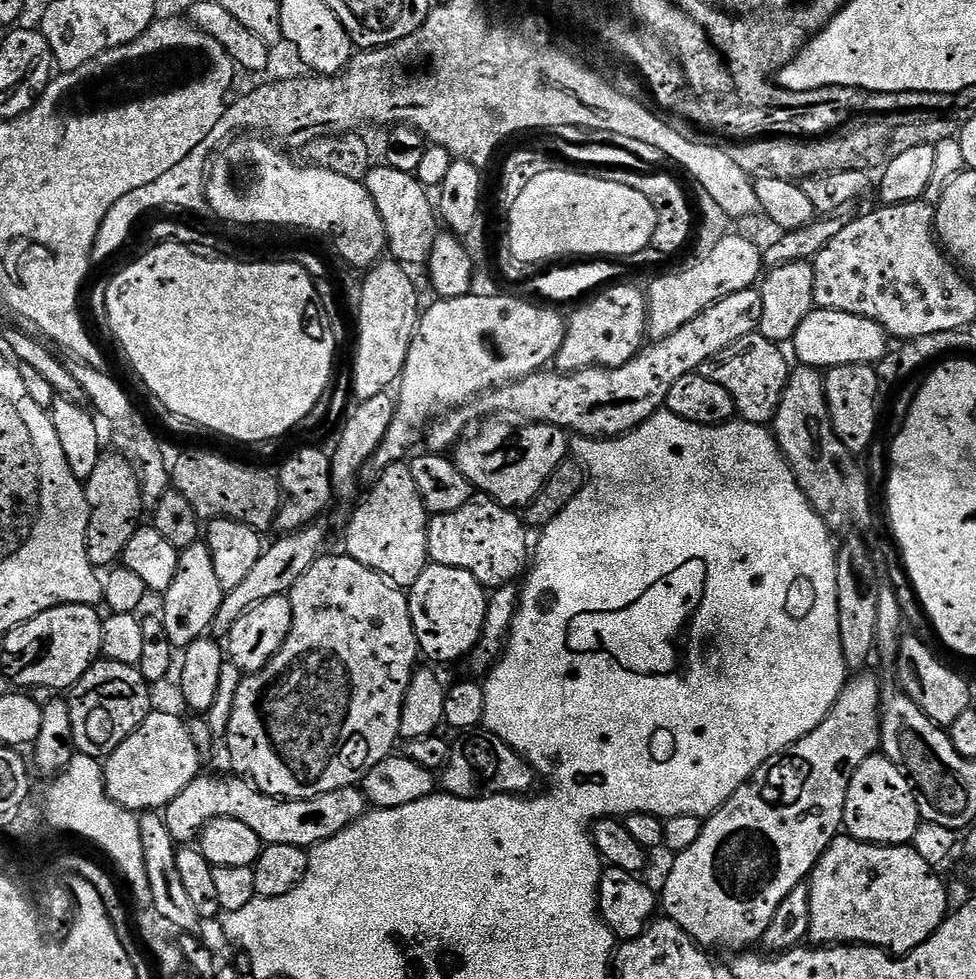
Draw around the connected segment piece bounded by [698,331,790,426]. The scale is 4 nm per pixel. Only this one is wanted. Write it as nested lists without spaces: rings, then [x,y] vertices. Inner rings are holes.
[[[755,331],[746,338],[738,338],[738,342],[726,346],[726,350],[714,354],[714,358],[707,360],[698,371],[700,375],[710,378],[710,382],[718,382],[718,386],[723,386],[730,393],[739,419],[768,426],[775,421],[782,394],[788,385],[790,367],[784,351],[781,345],[770,342],[759,331]]]

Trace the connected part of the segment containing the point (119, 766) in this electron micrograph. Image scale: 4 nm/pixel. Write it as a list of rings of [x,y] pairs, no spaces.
[[[153,710],[138,730],[103,761],[108,796],[118,806],[137,814],[163,810],[201,775],[200,756],[202,749],[194,742],[187,719],[184,721],[172,712]]]

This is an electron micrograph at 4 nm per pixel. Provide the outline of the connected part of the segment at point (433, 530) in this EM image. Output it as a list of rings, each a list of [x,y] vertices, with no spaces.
[[[477,495],[462,510],[445,516],[432,516],[428,522],[428,559],[433,564],[470,570],[485,589],[503,588],[521,579],[530,564],[529,529],[515,511],[503,508],[491,496]]]

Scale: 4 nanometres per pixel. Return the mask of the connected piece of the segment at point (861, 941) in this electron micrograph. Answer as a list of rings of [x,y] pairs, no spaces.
[[[841,834],[833,840],[831,846],[820,855],[820,861],[812,870],[808,889],[810,890],[810,930],[808,940],[816,946],[867,946],[887,950],[892,954],[907,954],[912,952],[922,942],[926,942],[942,926],[942,922],[949,914],[948,892],[944,889],[944,884],[940,881],[939,871],[935,867],[928,865],[918,854],[913,846],[906,844],[867,844],[861,840],[847,834]]]

